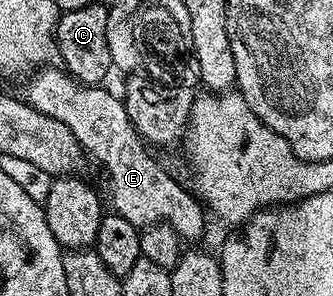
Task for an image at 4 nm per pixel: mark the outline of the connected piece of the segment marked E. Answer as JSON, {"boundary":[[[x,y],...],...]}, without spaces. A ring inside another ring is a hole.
{"boundary":[[[56,65],[45,66],[32,77],[26,94],[27,102],[34,109],[62,121],[62,125],[74,133],[87,158],[100,162],[101,169],[108,174],[106,199],[110,207],[112,202],[111,210],[115,214],[126,217],[130,225],[141,229],[151,227],[157,221],[169,223],[174,233],[178,233],[184,241],[203,237],[204,204],[191,190],[184,191],[183,185],[174,176],[167,175],[160,168],[159,161],[151,155],[153,152],[134,129],[119,94],[111,95],[104,85],[81,85]]]}

